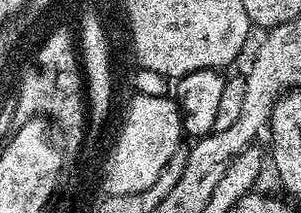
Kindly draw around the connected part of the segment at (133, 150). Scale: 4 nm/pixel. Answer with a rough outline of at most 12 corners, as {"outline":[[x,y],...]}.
{"outline":[[135,94],[101,181],[149,188],[185,136],[174,97]]}

